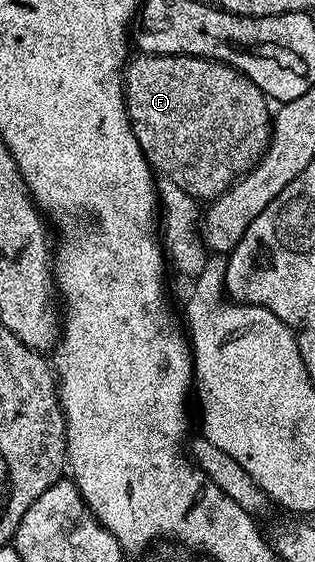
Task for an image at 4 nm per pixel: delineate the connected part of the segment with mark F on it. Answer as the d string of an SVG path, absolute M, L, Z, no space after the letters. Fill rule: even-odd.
M140 53L129 58L122 72L122 82L128 120L153 172L161 176L164 174L171 186L190 193L197 201L217 199L237 179L247 175L268 148L273 117L270 107L268 111L269 100L260 92L258 85L254 85L254 81L227 63L203 59L197 55Z

